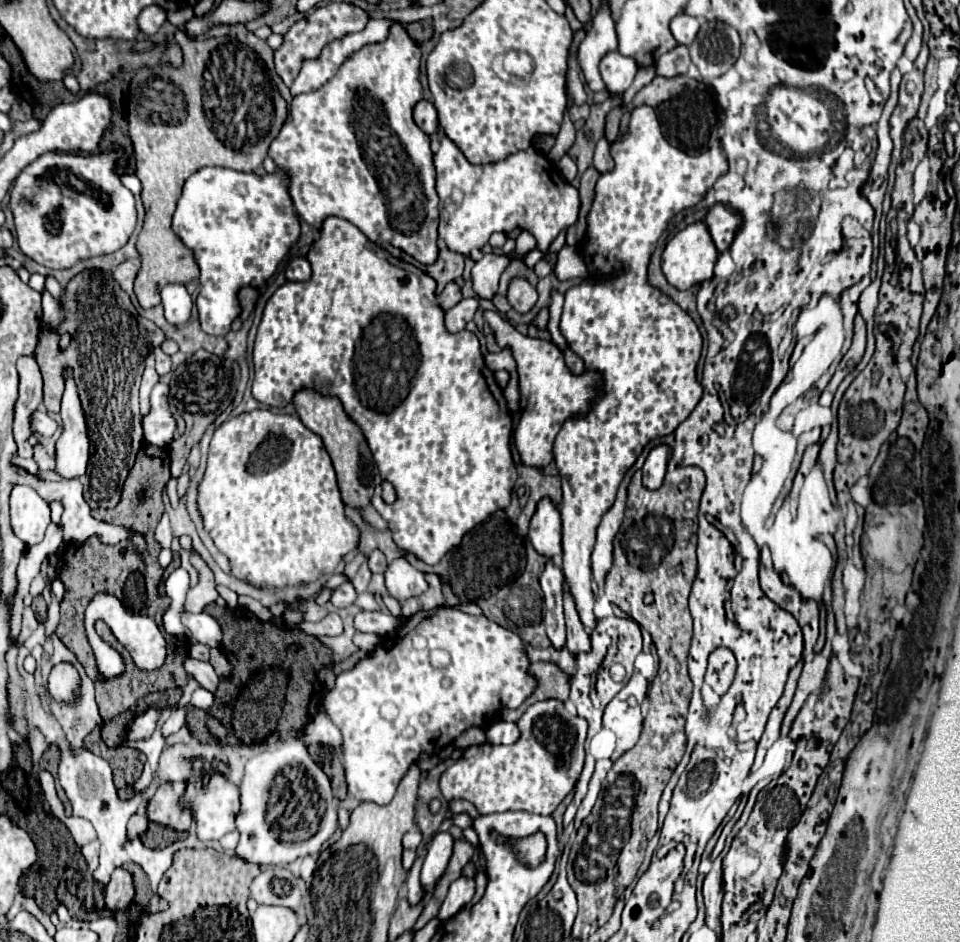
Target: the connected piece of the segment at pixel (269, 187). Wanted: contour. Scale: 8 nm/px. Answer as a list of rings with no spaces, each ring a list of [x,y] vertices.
[[[202,167],[192,173],[182,189],[172,217],[172,229],[180,241],[194,253],[200,267],[200,293],[196,299],[202,331],[208,335],[226,335],[232,329],[232,321],[240,317],[242,305],[238,291],[242,287],[262,287],[274,275],[278,265],[290,247],[300,239],[300,219],[296,215],[290,197],[290,173],[278,167],[274,173],[254,175],[226,167]]]

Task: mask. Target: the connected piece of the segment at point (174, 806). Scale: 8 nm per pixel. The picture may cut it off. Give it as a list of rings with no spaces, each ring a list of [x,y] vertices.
[[[168,781],[156,789],[148,803],[150,822],[166,826],[167,821],[167,827],[178,832],[189,830],[192,816],[190,809],[182,809],[182,789],[186,789],[186,781]]]

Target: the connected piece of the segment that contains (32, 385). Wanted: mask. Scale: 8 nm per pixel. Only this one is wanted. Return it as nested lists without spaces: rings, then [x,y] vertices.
[[[20,357],[18,363],[20,375],[20,389],[14,407],[14,439],[18,445],[20,457],[32,457],[32,445],[28,443],[30,429],[30,415],[42,403],[42,377],[34,357]]]

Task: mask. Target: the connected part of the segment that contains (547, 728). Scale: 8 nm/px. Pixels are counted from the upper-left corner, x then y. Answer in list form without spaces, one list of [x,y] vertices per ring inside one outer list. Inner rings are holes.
[[[546,699],[530,705],[516,725],[520,729],[520,739],[516,743],[512,745],[482,743],[476,747],[468,747],[462,753],[462,757],[444,771],[440,779],[440,791],[446,797],[446,801],[466,799],[478,809],[480,815],[502,811],[530,811],[538,815],[550,815],[562,803],[562,799],[576,787],[584,767],[584,741],[588,721],[584,717],[568,713],[568,709],[560,699]]]

